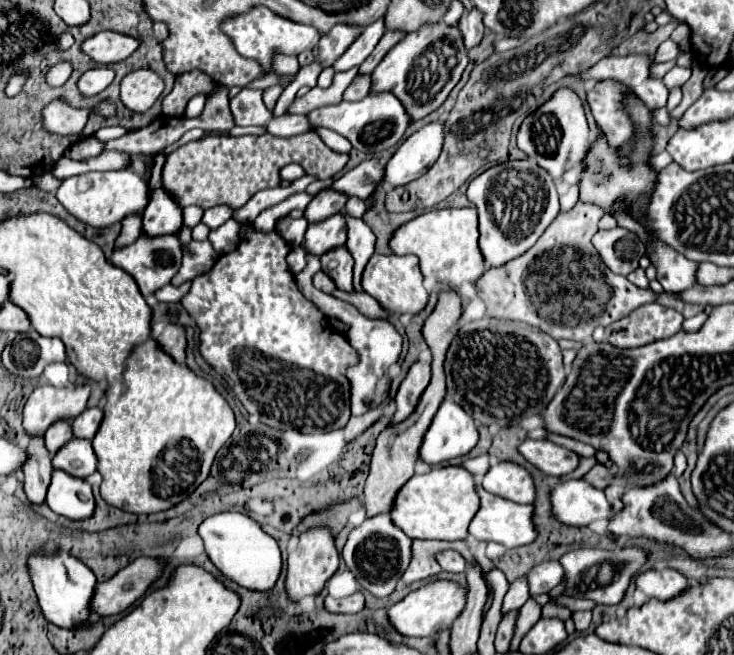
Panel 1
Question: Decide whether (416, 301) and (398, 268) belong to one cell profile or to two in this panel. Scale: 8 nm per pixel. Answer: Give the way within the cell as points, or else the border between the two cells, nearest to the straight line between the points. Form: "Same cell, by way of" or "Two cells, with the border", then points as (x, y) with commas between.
Same cell, by way of (414, 282)

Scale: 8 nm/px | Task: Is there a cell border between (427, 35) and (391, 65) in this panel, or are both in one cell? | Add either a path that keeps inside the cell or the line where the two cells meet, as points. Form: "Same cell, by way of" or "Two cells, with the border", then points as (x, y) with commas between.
Same cell, by way of (406, 51)

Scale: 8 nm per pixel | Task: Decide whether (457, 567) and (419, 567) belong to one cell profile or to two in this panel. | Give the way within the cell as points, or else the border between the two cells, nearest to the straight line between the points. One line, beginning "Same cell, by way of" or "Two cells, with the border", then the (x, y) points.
Two cells, with the border (443, 570), (441, 569), (441, 566), (439, 565), (436, 556), (440, 552), (446, 550), (458, 551), (466, 559), (466, 562), (469, 565)

